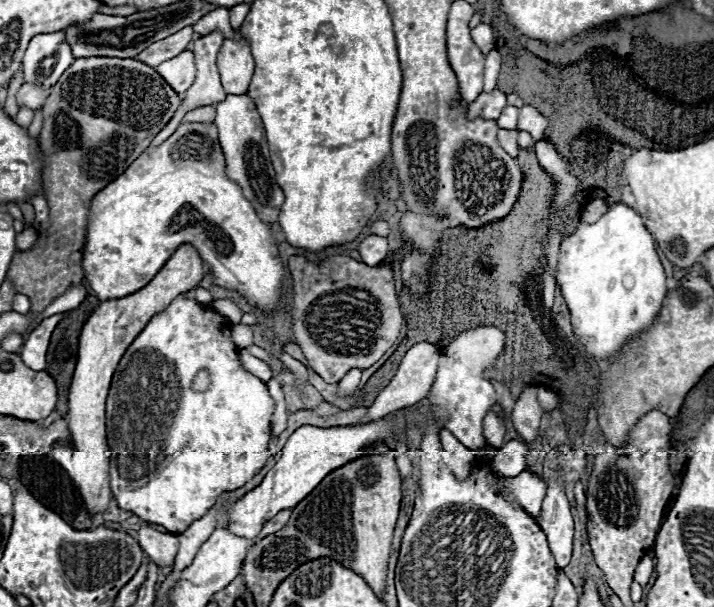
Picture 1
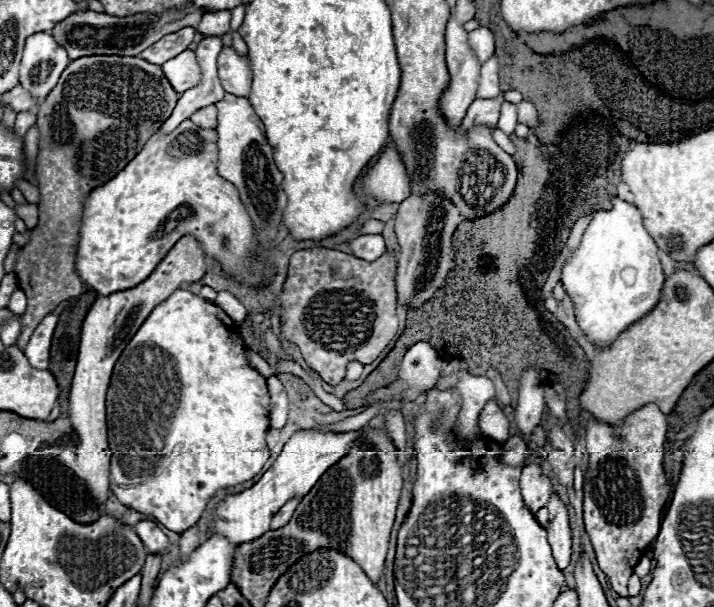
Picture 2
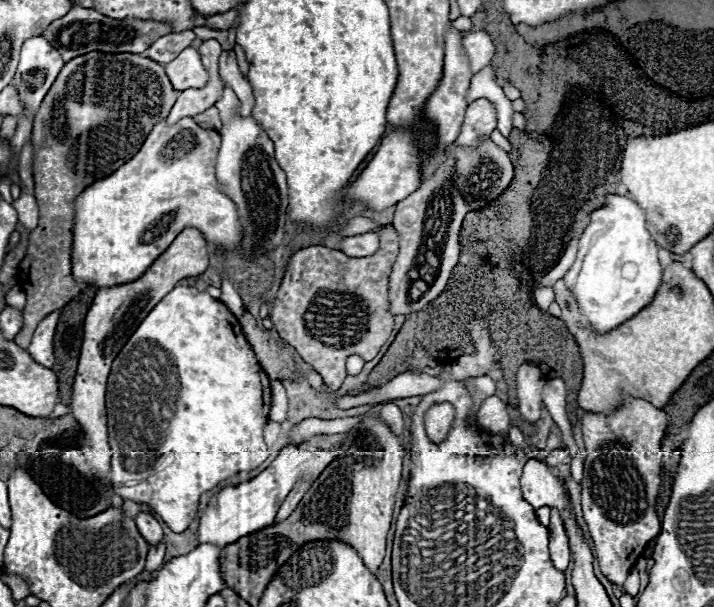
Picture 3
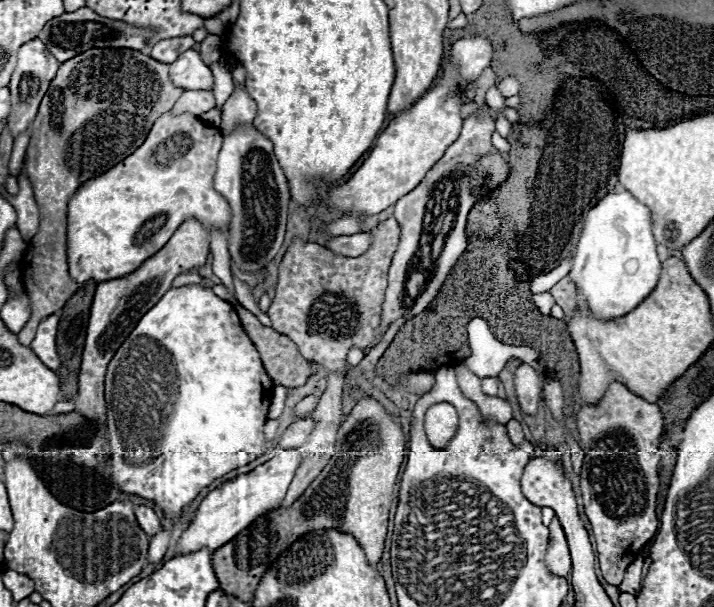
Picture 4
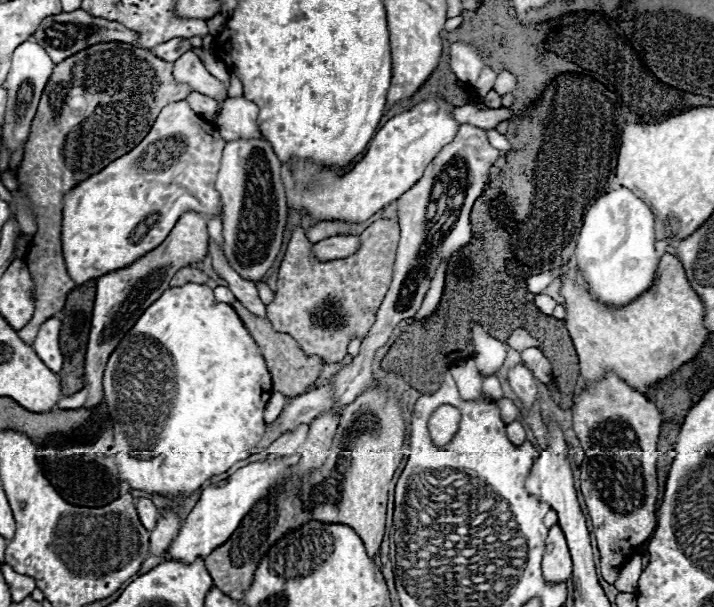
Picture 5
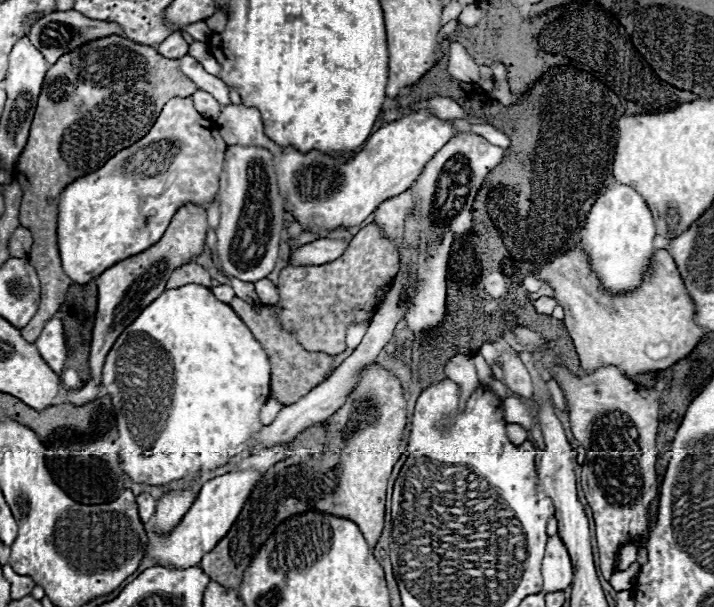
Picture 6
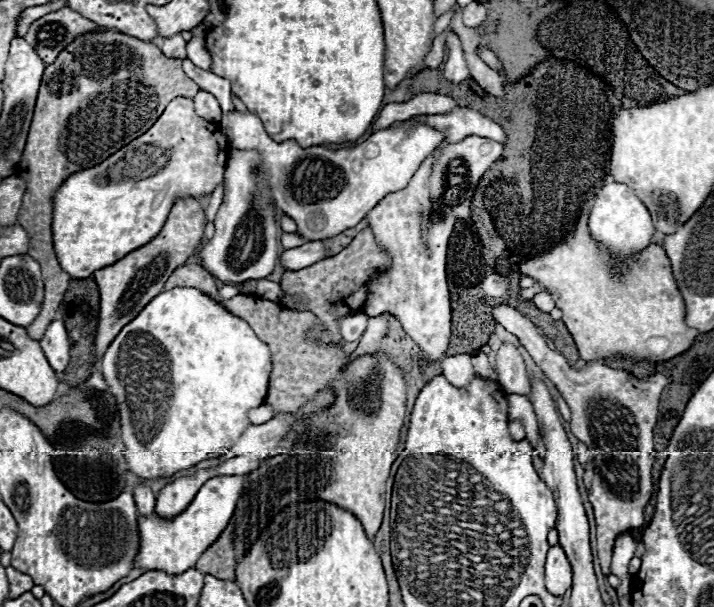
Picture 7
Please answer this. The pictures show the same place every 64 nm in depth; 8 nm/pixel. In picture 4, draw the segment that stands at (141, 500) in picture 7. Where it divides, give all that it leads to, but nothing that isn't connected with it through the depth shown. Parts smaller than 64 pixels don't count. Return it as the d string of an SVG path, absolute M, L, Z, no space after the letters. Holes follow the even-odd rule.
M138 506L136 518L148 536L152 536L152 534L156 534L156 530L160 530L160 518L150 506Z

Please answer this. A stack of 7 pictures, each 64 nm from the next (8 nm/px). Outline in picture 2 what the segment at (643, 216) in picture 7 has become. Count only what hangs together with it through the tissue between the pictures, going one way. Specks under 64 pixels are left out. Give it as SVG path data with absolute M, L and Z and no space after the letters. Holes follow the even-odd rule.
M612 198L610 210L598 210L592 222L588 224L588 228L584 230L578 250L566 262L560 280L574 302L578 326L592 344L598 346L612 344L620 332L624 332L630 324L634 324L642 316L646 316L656 306L662 294L664 272L658 260L658 246L652 240L652 236L646 232L640 210L634 204L624 202L620 198Z

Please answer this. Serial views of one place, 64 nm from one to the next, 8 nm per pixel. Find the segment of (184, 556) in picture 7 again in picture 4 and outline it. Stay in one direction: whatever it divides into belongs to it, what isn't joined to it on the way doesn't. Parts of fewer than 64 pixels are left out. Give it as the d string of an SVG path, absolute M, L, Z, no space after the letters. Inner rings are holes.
M290 450L280 454L278 458L272 458L256 466L252 472L238 474L234 480L228 480L222 486L208 492L208 496L202 500L202 504L194 512L192 522L188 524L188 528L182 532L178 540L178 546L176 546L178 554L186 556L202 548L216 550L224 546L224 542L230 542L240 530L244 530L244 526L250 526L258 516L278 508L284 500L284 494L300 462L302 462L302 454L298 450Z

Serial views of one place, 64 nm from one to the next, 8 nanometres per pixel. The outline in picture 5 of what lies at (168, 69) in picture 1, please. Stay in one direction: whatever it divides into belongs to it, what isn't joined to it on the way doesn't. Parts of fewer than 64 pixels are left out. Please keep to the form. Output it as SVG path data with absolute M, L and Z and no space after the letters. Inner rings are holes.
M192 50L186 52L186 54L182 54L174 62L174 78L178 82L188 82L192 86L192 90L208 94L208 96L216 98L218 102L228 100L224 84L220 80L212 78L212 74L208 74L208 70L204 68L204 64L200 62L200 58Z

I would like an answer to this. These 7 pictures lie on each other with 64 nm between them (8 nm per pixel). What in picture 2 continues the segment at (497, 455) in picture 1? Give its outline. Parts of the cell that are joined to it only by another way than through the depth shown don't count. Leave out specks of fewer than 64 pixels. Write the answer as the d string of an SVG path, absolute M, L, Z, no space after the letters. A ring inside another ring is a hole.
M510 436L510 440L504 444L502 462L518 466L524 460L526 460L526 444L524 444L524 440L520 436Z

